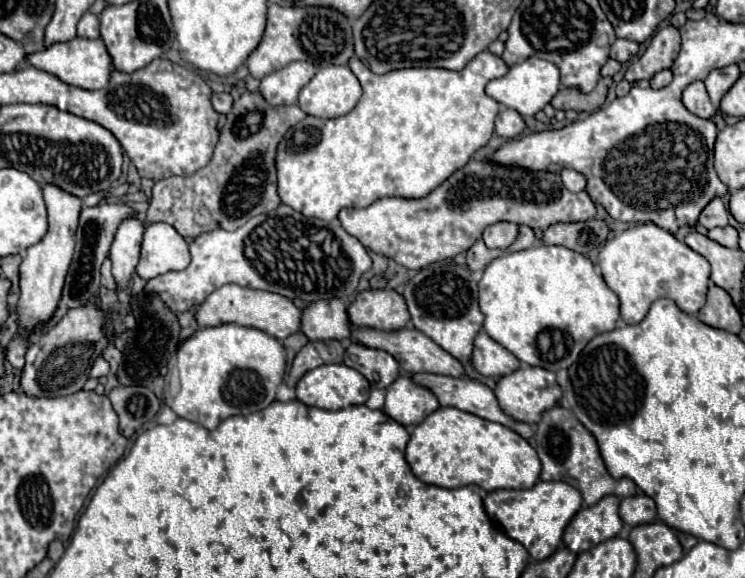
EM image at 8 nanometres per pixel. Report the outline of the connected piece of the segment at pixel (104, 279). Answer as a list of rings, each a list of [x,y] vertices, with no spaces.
[[[107,258],[105,264],[101,266],[101,284],[103,284],[105,288],[109,288],[109,290],[117,290],[117,284],[115,284],[115,280],[113,280],[113,274],[111,274],[111,260],[109,260],[109,258]]]

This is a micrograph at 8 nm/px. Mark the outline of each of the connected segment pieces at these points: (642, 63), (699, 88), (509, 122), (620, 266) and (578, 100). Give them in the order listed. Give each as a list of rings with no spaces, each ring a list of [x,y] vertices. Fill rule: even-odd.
[[[673,26],[661,28],[649,42],[643,56],[633,60],[629,68],[625,70],[625,80],[635,84],[639,80],[651,80],[653,74],[657,74],[663,68],[671,68],[673,60],[679,54],[681,36],[679,30]]]
[[[693,82],[693,84],[689,84],[687,88],[685,88],[685,92],[683,92],[683,104],[685,104],[685,108],[689,110],[689,112],[693,112],[695,116],[699,116],[699,118],[711,118],[711,116],[715,116],[715,106],[713,106],[713,102],[709,100],[709,94],[707,94],[707,90],[705,90],[705,84],[703,82]]]
[[[501,108],[501,112],[495,118],[495,132],[501,138],[515,138],[523,132],[523,128],[525,128],[525,122],[519,112],[511,108]]]
[[[637,224],[607,240],[607,244],[599,252],[599,266],[607,286],[621,300],[621,318],[627,324],[641,322],[649,306],[659,296],[675,300],[675,304],[687,314],[697,314],[705,306],[709,262],[701,254],[691,250],[685,242],[677,240],[671,232],[655,224]],[[659,282],[665,282],[661,292]]]
[[[605,76],[599,80],[599,84],[595,86],[593,92],[585,94],[579,88],[565,88],[561,86],[559,92],[555,94],[555,98],[551,100],[553,108],[561,108],[561,110],[577,110],[577,112],[593,112],[597,108],[603,106],[607,90],[611,86],[611,78]]]

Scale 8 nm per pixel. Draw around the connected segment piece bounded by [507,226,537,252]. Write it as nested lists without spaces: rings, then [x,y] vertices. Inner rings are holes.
[[[519,226],[519,236],[517,236],[517,240],[507,250],[511,250],[511,252],[525,250],[525,248],[531,248],[535,242],[537,242],[537,238],[535,238],[533,230],[529,226]]]

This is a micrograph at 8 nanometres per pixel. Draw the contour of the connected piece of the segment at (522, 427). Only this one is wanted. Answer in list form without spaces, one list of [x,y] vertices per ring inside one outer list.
[[[413,374],[413,380],[419,384],[419,386],[425,386],[429,388],[441,406],[453,406],[453,408],[459,408],[463,412],[469,412],[469,414],[475,414],[479,418],[485,418],[489,422],[499,422],[499,424],[505,424],[507,428],[513,428],[513,432],[517,432],[521,438],[525,440],[531,440],[533,436],[533,430],[527,422],[519,422],[519,420],[513,420],[509,418],[507,414],[503,414],[503,410],[499,408],[497,404],[497,398],[493,394],[491,388],[487,388],[483,382],[477,382],[477,380],[471,380],[471,378],[453,378],[453,376],[439,376],[439,374]]]

